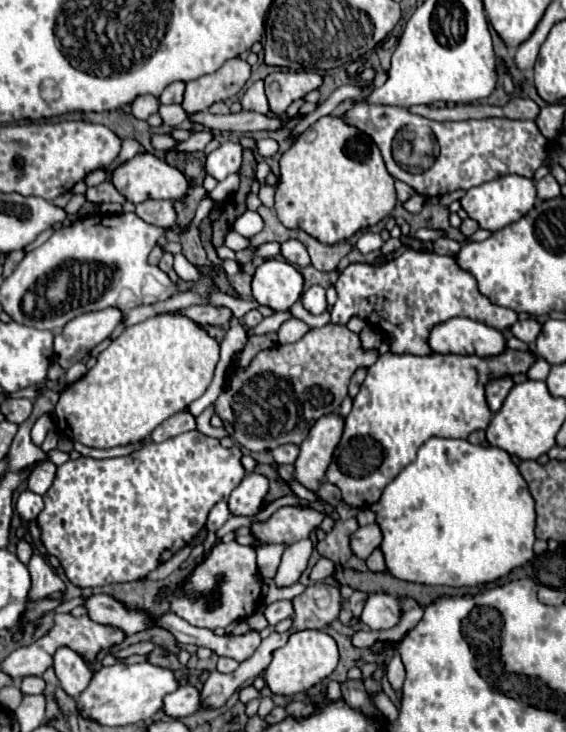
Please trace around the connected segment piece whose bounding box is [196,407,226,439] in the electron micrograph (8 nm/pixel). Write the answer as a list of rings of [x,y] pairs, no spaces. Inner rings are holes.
[[[208,407],[208,409],[204,409],[198,417],[196,417],[196,429],[200,431],[200,433],[204,433],[204,435],[210,435],[210,437],[216,437],[216,439],[220,439],[220,437],[224,437],[226,435],[226,431],[220,427],[220,429],[214,429],[212,425],[210,425],[210,417],[212,417],[212,407]]]

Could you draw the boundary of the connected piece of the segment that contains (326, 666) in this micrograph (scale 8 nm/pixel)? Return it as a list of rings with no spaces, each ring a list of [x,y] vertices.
[[[300,631],[290,635],[290,641],[282,649],[274,651],[274,659],[268,665],[264,679],[274,695],[292,697],[296,693],[308,691],[310,687],[326,679],[336,669],[336,663],[338,663],[338,647],[330,635],[322,631]]]

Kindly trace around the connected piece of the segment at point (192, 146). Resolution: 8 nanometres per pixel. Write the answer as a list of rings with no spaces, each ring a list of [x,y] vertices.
[[[202,131],[202,133],[192,133],[186,141],[178,141],[172,151],[178,153],[188,153],[188,151],[202,151],[208,143],[212,141],[212,133]]]

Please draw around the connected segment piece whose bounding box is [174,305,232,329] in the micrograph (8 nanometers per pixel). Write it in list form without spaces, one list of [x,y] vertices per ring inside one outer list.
[[[192,305],[186,309],[178,309],[174,311],[176,315],[184,315],[196,323],[212,323],[212,325],[222,325],[224,329],[228,329],[228,321],[232,317],[232,311],[226,307],[212,307],[212,305]]]

